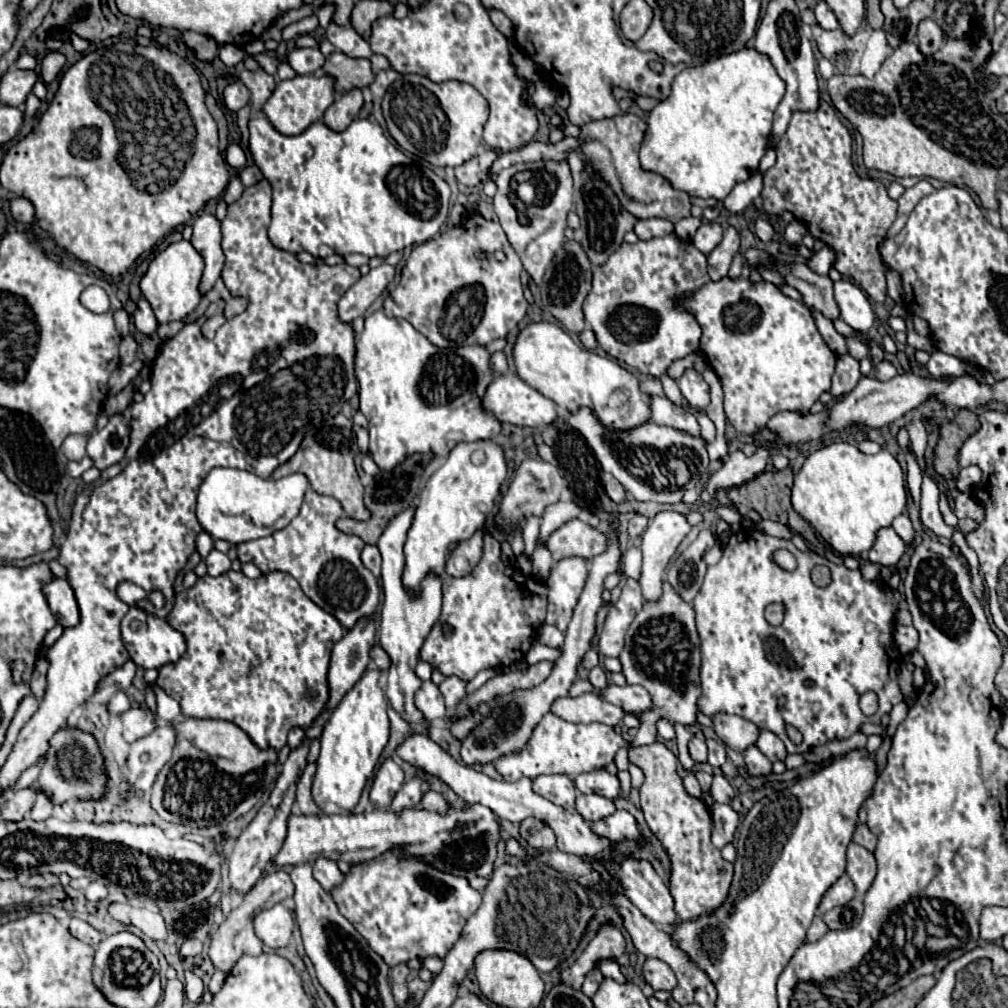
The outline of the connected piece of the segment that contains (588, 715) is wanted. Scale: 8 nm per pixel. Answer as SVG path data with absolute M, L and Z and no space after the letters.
M581 694L577 698L573 698L573 696L557 698L551 704L551 712L563 720L573 722L573 724L577 724L577 722L583 722L583 724L601 722L607 726L621 724L621 720L625 716L623 708L607 704L601 698L597 698L595 694Z

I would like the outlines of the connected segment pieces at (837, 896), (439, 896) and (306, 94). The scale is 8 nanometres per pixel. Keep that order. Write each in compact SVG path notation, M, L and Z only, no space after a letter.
M843 874L829 890L827 894L823 896L821 900L821 906L819 906L819 912L827 912L835 906L841 906L841 904L847 904L849 900L853 900L855 896L855 884L849 880L847 874Z
M391 850L369 864L351 866L351 874L347 874L345 882L337 886L331 894L339 912L355 926L355 930L369 942L369 946L379 956L383 956L383 960L391 968L413 958L417 960L423 960L427 956L445 958L451 946L459 940L463 926L477 912L481 904L481 894L473 890L465 878L433 870L431 866L427 866L417 858L405 858L401 856L401 850Z
M327 74L319 76L295 76L291 80L281 80L273 90L271 98L263 106L263 114L285 136L297 136L305 132L313 122L321 120L325 110L333 104L333 80Z

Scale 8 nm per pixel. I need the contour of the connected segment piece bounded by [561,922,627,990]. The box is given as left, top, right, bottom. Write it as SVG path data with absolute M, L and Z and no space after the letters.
M613 922L601 924L595 938L587 944L583 954L575 960L575 964L561 970L561 982L569 984L575 990L581 990L585 976L597 966L599 960L619 958L625 954L625 948L627 948L627 942L623 932Z

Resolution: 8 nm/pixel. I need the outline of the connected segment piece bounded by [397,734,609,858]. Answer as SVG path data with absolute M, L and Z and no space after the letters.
M413 734L411 738L407 738L399 748L397 748L397 756L401 756L403 760L407 760L409 764L417 766L421 772L431 774L431 776L439 776L455 794L459 794L465 802L469 804L483 804L487 808L491 808L499 818L509 820L513 824L521 824L521 820L533 816L545 824L551 826L551 830L557 836L557 848L569 854L577 854L577 856L591 856L591 858L601 858L601 856L609 856L609 842L605 838L599 838L591 832L589 822L585 822L577 812L569 812L561 806L555 806L553 802L537 796L531 790L531 780L529 778L521 778L517 782L499 782L493 780L477 770L473 770L471 766L465 764L457 764L445 750L441 750L433 740L429 740L423 734Z

